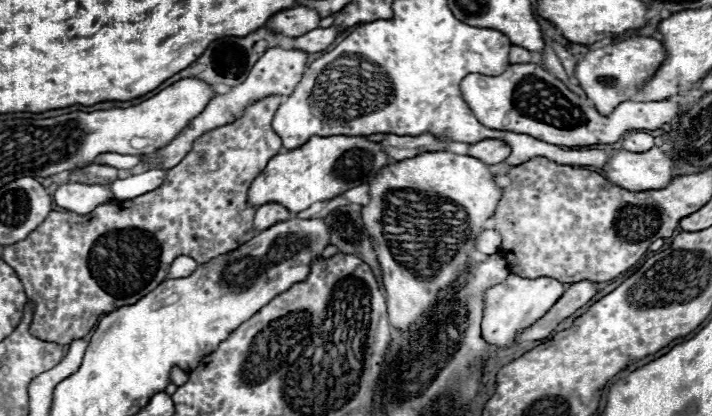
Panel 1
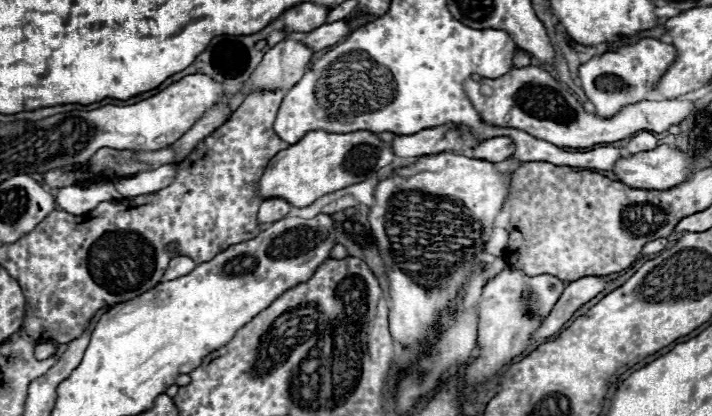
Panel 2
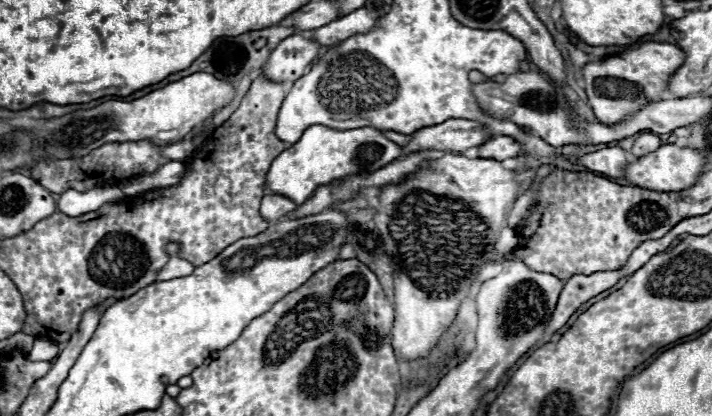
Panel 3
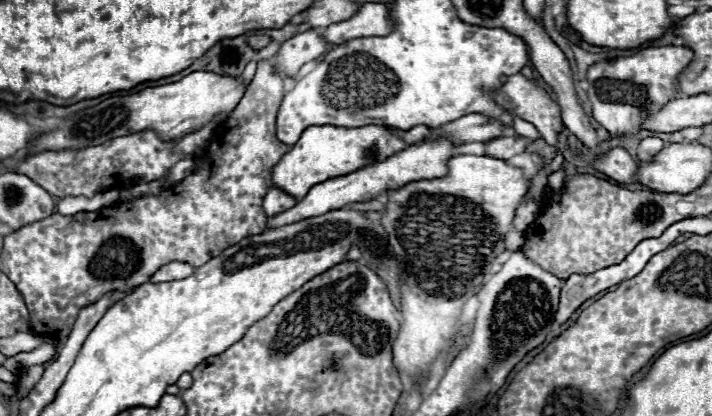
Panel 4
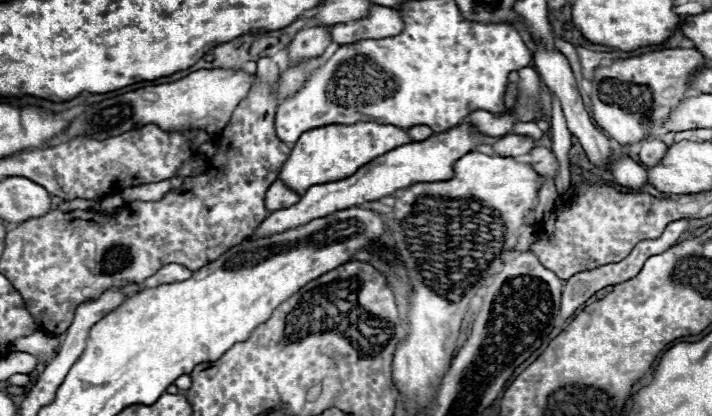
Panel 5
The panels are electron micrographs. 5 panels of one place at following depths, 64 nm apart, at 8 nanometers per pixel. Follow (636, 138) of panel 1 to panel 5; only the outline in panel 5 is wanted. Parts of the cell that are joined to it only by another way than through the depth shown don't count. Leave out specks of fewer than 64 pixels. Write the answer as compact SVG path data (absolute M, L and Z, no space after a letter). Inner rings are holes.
M650 138L650 140L642 142L642 148L640 148L638 156L640 156L640 162L644 166L652 166L652 164L658 164L664 158L666 150L668 150L668 146L664 142Z

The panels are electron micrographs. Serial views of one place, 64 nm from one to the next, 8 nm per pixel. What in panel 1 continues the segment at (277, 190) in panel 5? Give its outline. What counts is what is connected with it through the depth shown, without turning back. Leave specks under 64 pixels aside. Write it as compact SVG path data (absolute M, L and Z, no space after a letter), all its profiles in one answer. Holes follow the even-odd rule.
M264 204L264 206L260 206L256 210L254 230L258 230L258 232L268 230L278 222L286 222L288 218L290 218L290 212L284 206L280 206L280 204Z

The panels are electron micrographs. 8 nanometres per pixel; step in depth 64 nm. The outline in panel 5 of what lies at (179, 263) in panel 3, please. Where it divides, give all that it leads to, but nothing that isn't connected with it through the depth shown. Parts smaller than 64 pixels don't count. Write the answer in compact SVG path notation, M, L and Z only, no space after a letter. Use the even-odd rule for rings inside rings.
M166 264L154 276L144 280L142 286L154 288L156 284L172 284L172 280L186 280L188 276L192 276L192 270L188 270L186 266L182 266L182 264Z

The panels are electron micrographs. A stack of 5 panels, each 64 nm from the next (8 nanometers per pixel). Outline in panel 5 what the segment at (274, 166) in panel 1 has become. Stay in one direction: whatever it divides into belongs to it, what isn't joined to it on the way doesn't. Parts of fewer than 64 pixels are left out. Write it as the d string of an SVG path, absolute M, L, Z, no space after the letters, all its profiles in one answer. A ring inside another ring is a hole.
M360 122L352 126L330 124L320 126L304 132L300 140L294 144L288 160L278 172L278 180L282 180L288 188L296 194L304 194L312 184L324 184L324 180L340 180L340 176L352 176L360 164L368 164L376 156L398 148L400 144L408 144L408 134L402 128L390 124L376 124L376 122Z

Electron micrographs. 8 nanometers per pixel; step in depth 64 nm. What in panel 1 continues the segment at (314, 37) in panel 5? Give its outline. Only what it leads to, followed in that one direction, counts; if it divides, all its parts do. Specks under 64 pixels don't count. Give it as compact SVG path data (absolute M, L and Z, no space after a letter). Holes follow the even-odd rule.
M280 48L266 50L266 54L254 64L254 68L250 70L248 78L242 84L234 86L226 94L216 94L208 102L208 106L204 108L204 112L198 114L170 144L166 144L164 148L160 148L160 150L156 150L156 152L150 154L152 158L162 158L162 162L156 168L168 170L168 168L176 166L192 150L192 144L194 144L196 136L202 136L204 132L208 132L208 128L218 128L218 126L224 126L224 124L232 124L234 120L238 120L244 114L244 110L252 102L262 100L262 98L268 98L268 96L290 96L294 92L296 84L300 82L302 74L304 74L306 58L308 58L308 54L306 52L300 52L300 50L280 50Z

